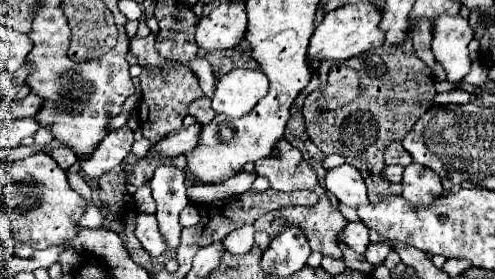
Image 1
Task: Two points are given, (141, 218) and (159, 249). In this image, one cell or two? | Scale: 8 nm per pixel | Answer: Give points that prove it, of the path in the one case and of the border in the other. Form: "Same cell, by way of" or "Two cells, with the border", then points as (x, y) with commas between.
Same cell, by way of (151, 230)

